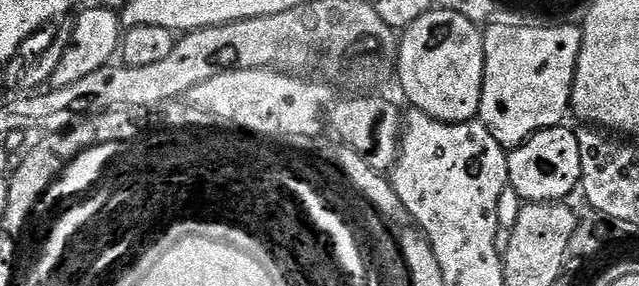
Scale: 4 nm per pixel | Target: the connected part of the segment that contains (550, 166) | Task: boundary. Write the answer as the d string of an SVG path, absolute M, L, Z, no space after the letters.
M559 125L540 129L519 147L507 154L509 186L521 197L523 204L561 203L579 190L582 182L580 169L580 143L575 128Z

